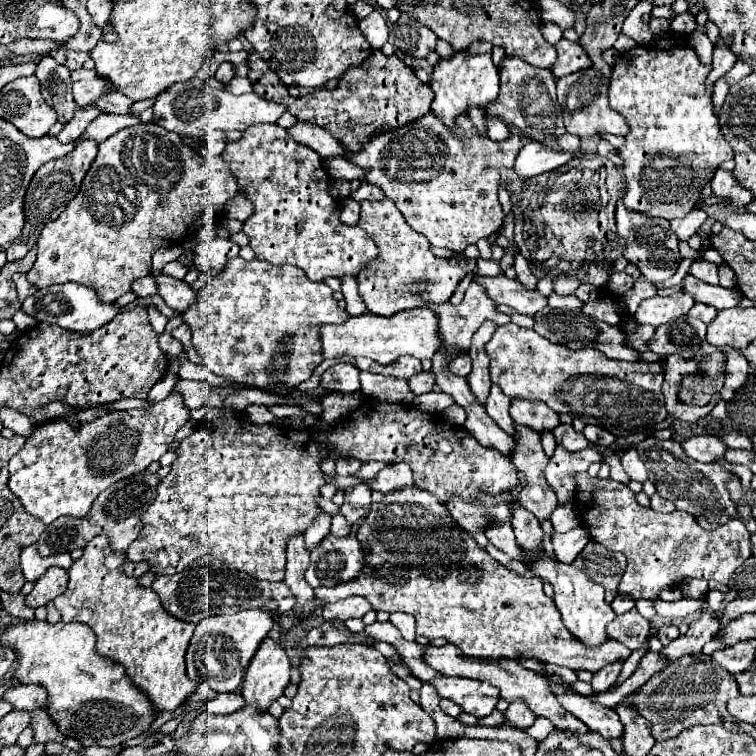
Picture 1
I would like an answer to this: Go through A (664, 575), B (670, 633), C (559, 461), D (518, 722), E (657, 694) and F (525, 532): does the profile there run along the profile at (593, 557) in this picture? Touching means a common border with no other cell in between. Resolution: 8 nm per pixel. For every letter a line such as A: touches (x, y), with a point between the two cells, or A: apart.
A: touches (614, 551)
B: apart
C: apart
D: apart
E: apart
F: apart

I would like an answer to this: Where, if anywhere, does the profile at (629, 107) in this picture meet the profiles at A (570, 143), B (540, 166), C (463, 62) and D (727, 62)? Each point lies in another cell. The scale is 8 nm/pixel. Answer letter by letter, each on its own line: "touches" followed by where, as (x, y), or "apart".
A: apart
B: apart
C: apart
D: touches (705, 79)

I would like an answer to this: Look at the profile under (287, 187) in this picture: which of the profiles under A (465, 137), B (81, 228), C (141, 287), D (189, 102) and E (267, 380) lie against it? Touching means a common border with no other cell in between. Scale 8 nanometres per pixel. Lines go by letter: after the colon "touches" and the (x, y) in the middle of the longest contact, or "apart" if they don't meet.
A: touches (302, 144)
B: touches (231, 172)
C: apart
D: touches (258, 123)
E: touches (292, 265)

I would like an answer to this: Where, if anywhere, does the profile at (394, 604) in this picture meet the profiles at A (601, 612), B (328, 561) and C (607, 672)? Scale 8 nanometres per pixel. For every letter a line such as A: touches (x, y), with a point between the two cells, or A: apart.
A: touches (572, 633)
B: touches (359, 575)
C: touches (609, 663)

